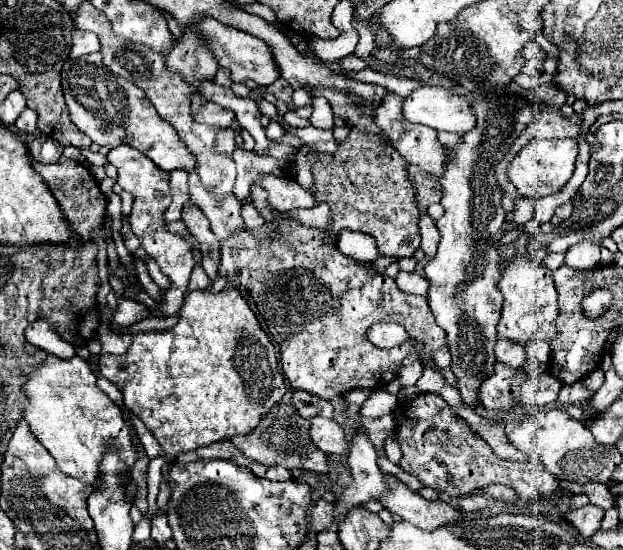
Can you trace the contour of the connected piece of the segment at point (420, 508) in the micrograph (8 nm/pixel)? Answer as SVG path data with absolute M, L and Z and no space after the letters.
M384 474L384 480L390 488L380 498L384 508L402 516L402 520L406 520L422 530L434 530L442 524L458 522L462 518L450 504L440 502L440 500L426 500L420 494L412 492L404 482L396 480L394 476Z

